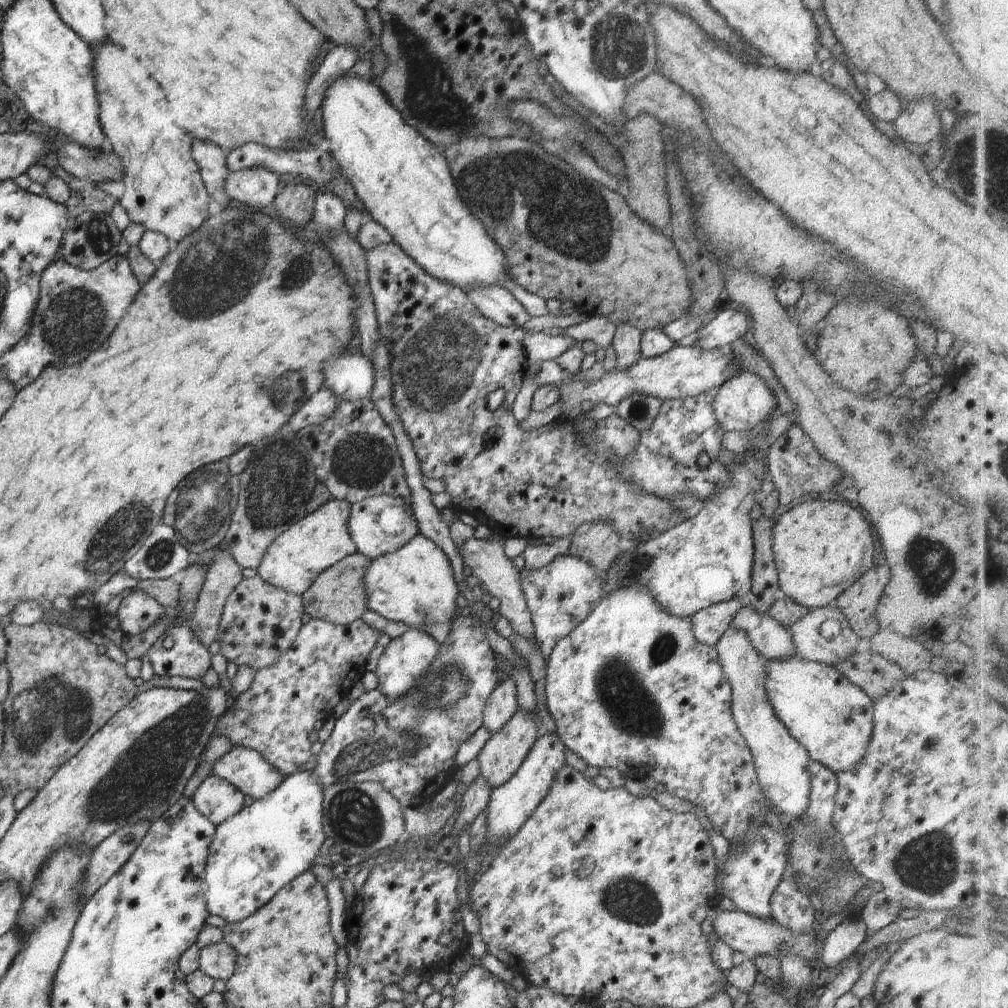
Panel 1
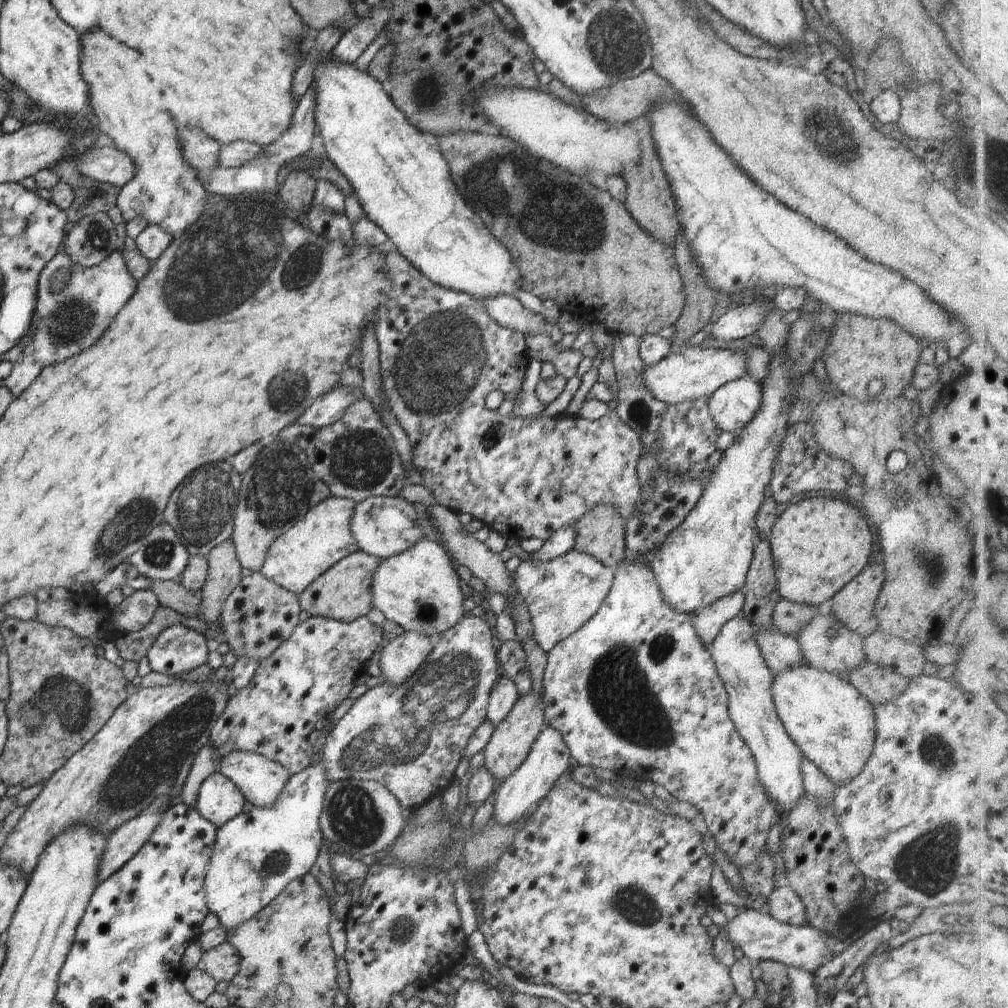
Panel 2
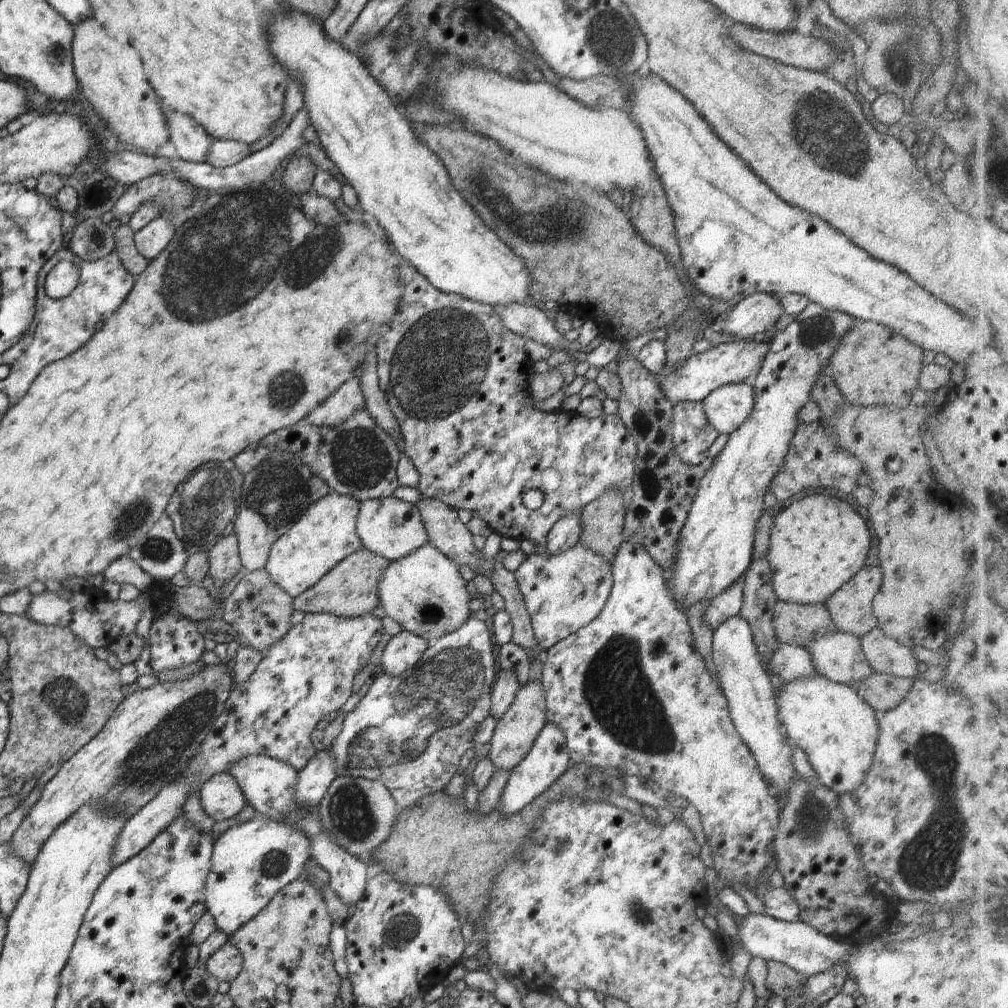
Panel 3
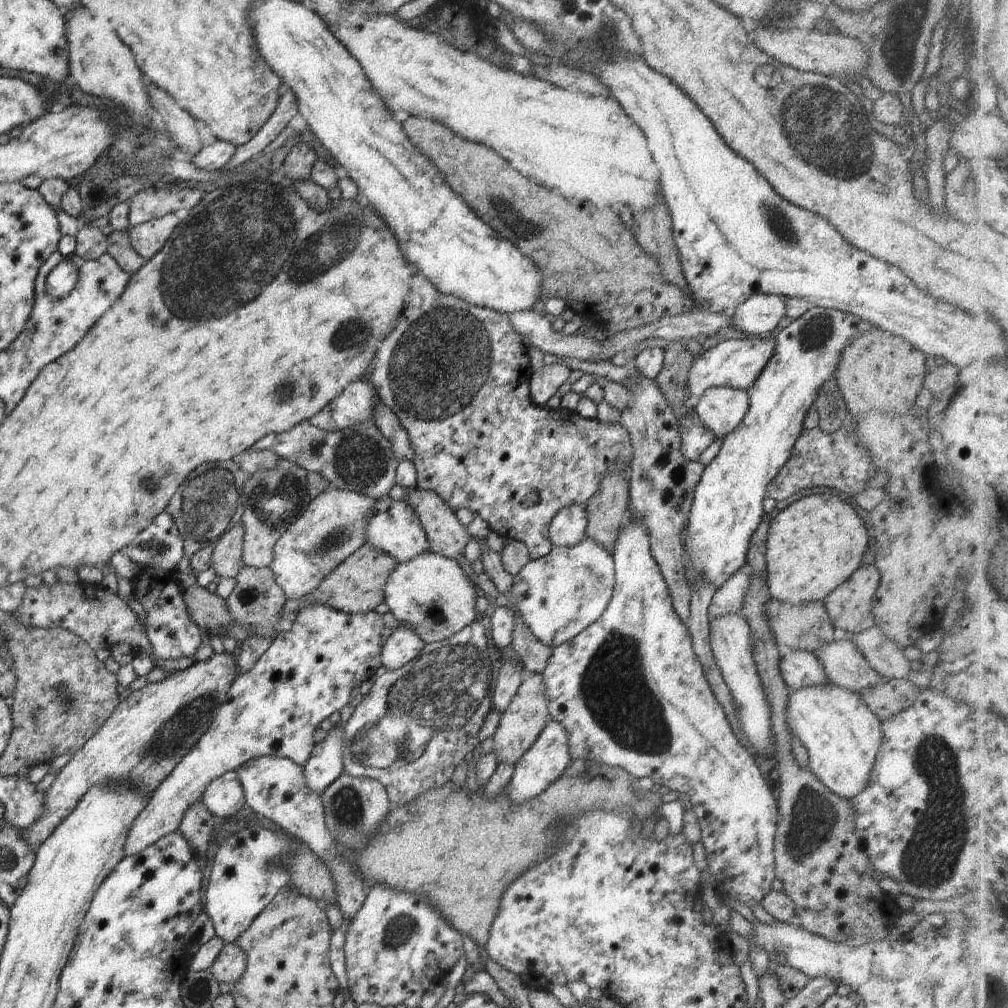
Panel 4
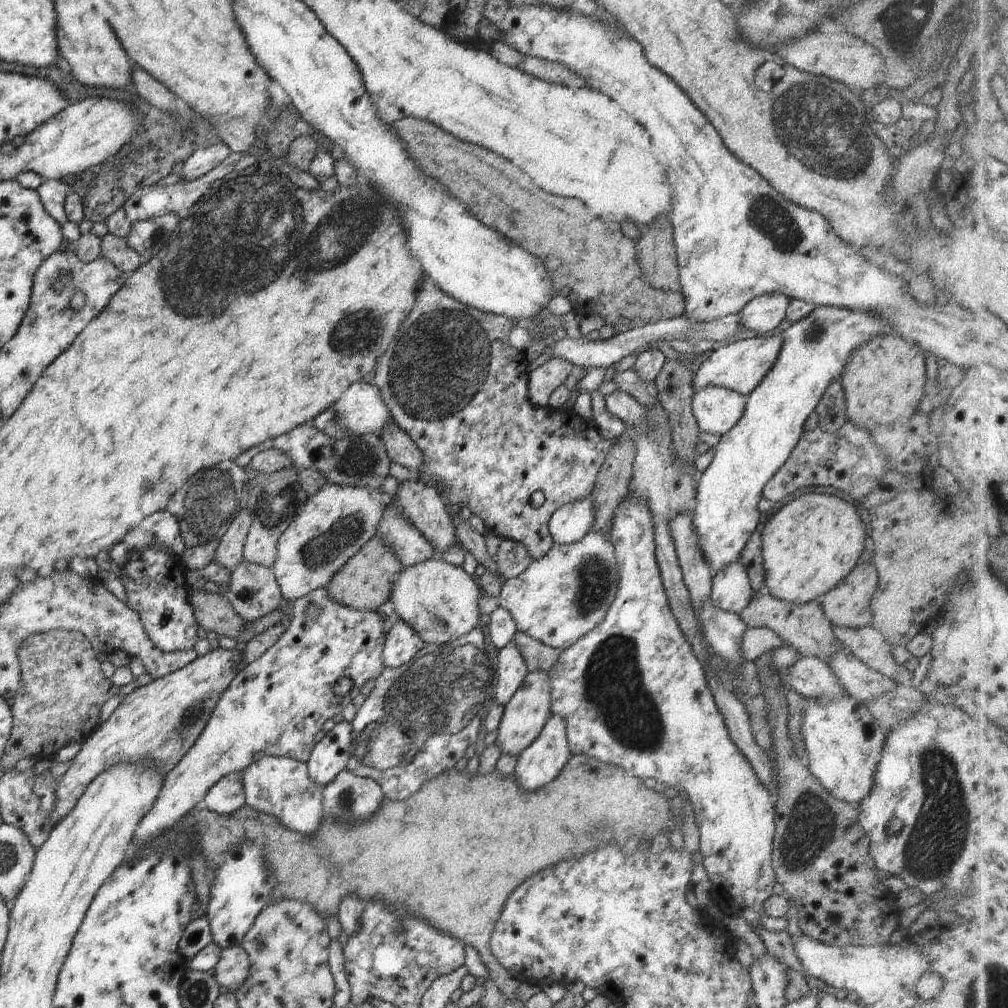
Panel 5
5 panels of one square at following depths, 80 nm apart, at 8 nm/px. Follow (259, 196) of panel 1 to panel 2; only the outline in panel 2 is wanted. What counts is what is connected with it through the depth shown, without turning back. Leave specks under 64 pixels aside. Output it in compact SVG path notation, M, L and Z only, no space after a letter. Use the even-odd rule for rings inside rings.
M310 87L297 104L290 126L274 142L266 145L261 150L261 155L249 160L239 167L221 167L218 165L205 173L194 169L198 180L202 183L204 190L214 197L237 197L240 195L257 196L262 192L272 192L276 188L278 180L277 172L280 167L289 161L293 161L298 155L304 155L312 148L315 125L315 90Z

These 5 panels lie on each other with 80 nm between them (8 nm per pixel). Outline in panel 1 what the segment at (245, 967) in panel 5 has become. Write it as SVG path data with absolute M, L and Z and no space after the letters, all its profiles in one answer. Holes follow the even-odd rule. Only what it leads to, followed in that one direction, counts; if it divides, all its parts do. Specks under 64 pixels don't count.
M226 942L202 948L199 953L199 970L214 981L226 981L234 974L236 950Z

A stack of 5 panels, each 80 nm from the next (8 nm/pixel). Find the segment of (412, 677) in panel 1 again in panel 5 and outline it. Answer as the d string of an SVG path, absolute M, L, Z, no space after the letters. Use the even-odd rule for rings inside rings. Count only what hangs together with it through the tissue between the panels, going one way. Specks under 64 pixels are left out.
M398 618L385 634L382 658L386 667L398 668L423 653L425 642L404 620Z

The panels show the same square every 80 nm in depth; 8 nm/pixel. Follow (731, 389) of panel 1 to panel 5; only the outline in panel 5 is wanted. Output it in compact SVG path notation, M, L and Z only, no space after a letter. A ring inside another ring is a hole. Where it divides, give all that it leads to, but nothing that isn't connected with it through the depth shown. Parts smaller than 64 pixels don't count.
M705 386L695 390L691 409L701 432L722 436L743 415L746 396L717 386Z

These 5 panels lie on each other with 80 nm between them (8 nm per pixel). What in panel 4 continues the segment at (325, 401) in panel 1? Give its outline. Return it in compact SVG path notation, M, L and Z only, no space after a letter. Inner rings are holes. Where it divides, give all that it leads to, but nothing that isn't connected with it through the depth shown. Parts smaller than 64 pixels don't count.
M367 379L348 383L344 390L308 422L326 432L339 432L360 425L373 424L377 392Z

